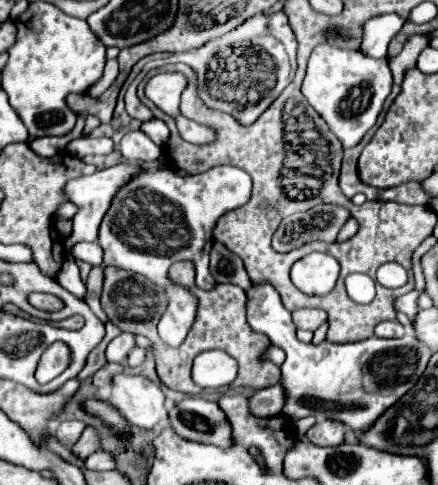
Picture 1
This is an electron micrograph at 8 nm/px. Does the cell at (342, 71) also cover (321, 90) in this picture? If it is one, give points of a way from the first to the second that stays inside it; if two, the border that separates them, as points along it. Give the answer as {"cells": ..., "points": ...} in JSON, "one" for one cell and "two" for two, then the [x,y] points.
{"cells":"one","points":[[329,83]]}

